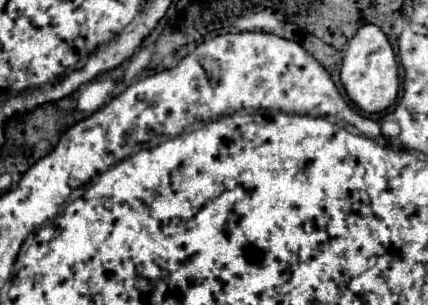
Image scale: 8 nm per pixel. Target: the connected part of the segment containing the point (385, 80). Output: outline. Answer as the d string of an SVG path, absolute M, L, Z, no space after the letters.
M365 24L359 28L359 32L351 38L349 48L343 58L341 66L341 84L345 86L347 96L355 106L367 114L377 114L387 110L395 100L399 92L399 72L393 48L387 40L387 36L381 32L375 24Z

